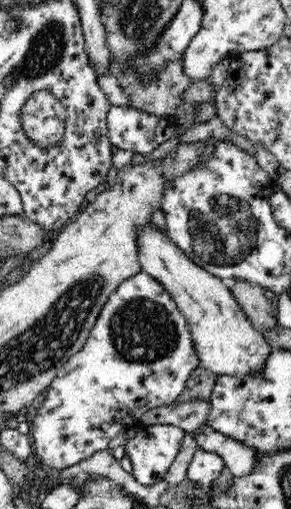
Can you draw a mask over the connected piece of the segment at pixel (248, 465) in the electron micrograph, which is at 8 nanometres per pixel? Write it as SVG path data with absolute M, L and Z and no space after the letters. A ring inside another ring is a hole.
M204 424L194 431L198 448L214 452L224 459L233 475L247 475L255 465L258 455L269 455L270 452L259 452L253 446L246 446L240 442L214 430L211 426Z

